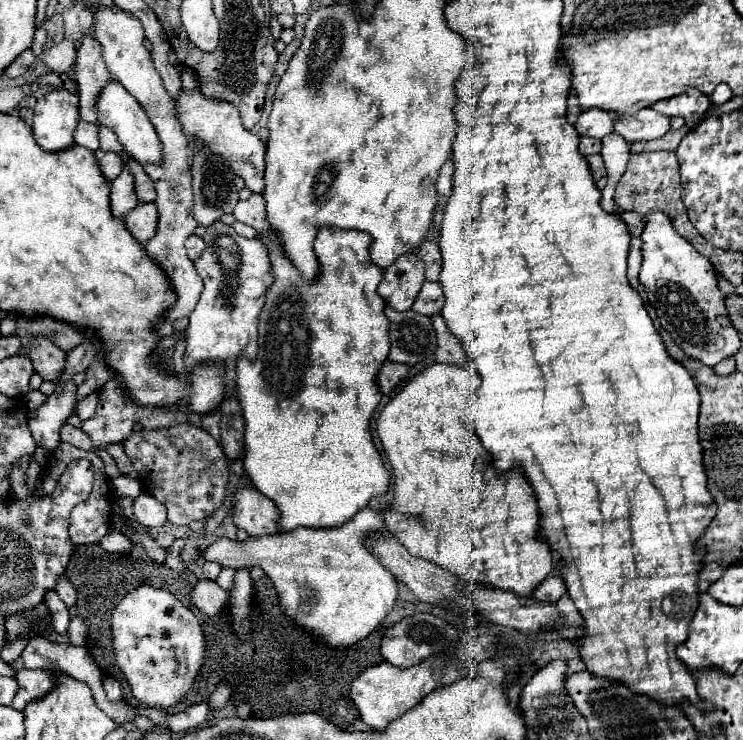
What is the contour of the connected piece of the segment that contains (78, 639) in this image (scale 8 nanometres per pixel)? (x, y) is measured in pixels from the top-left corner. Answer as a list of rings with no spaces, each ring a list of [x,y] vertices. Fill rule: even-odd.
[[[74,617],[70,621],[70,627],[68,627],[70,643],[72,645],[84,645],[86,643],[86,631],[88,631],[88,625],[86,625],[84,617]]]

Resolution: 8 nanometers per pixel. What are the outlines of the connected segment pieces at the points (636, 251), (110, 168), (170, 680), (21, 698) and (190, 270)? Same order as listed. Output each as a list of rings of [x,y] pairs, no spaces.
[[[632,237],[632,241],[630,241],[630,251],[628,251],[628,281],[630,281],[630,285],[632,285],[632,287],[644,297],[644,301],[646,301],[646,291],[644,291],[644,287],[642,287],[640,281],[638,281],[638,273],[640,273],[640,265],[642,265],[640,247],[642,247],[640,237]]]
[[[98,149],[96,159],[98,159],[98,165],[100,165],[100,169],[108,181],[114,181],[120,175],[120,171],[122,171],[122,157],[120,155],[104,153],[102,149]]]
[[[138,587],[128,593],[112,613],[114,653],[138,703],[170,709],[192,688],[204,657],[204,633],[196,615],[172,593]]]
[[[22,669],[16,673],[16,679],[20,683],[20,689],[12,701],[12,707],[18,711],[22,711],[30,701],[36,701],[46,693],[50,693],[56,685],[56,679],[52,677],[52,673],[38,671],[38,669],[36,671]]]
[[[96,5],[96,9],[90,9],[90,13],[94,15],[92,37],[102,45],[102,57],[104,57],[106,69],[110,69],[112,79],[120,81],[124,85],[124,89],[130,91],[138,99],[138,103],[146,109],[146,113],[148,113],[148,117],[164,145],[164,149],[162,149],[164,163],[144,167],[148,177],[154,181],[156,205],[158,205],[158,213],[160,213],[156,235],[146,243],[146,251],[166,271],[166,275],[178,295],[178,303],[166,311],[166,317],[170,317],[170,321],[188,317],[194,311],[194,305],[198,303],[198,297],[202,291],[202,279],[198,277],[194,263],[186,257],[186,251],[184,251],[184,241],[198,227],[198,223],[192,215],[192,203],[194,203],[192,175],[190,175],[190,167],[186,163],[188,141],[182,133],[182,127],[178,125],[178,119],[174,117],[174,101],[166,93],[162,79],[160,79],[158,71],[154,69],[150,51],[144,47],[142,23],[138,23],[138,19],[132,13],[120,9],[118,5],[110,5],[110,7]]]

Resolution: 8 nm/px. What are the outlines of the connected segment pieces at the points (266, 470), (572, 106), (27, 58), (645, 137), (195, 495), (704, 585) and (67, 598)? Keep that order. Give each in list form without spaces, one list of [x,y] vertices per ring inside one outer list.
[[[250,195],[250,199],[238,201],[238,205],[234,207],[234,217],[236,217],[236,221],[242,221],[242,223],[246,223],[258,231],[258,237],[262,239],[262,243],[268,251],[268,259],[270,259],[272,273],[274,273],[274,283],[270,285],[270,289],[266,293],[266,305],[262,307],[260,317],[258,317],[258,345],[260,345],[258,355],[254,361],[248,361],[244,355],[238,357],[238,361],[236,361],[236,395],[238,395],[240,405],[244,409],[244,421],[246,421],[246,457],[244,457],[246,475],[260,493],[264,493],[268,499],[272,499],[278,505],[278,509],[282,513],[282,519],[278,521],[282,531],[292,531],[296,527],[316,527],[316,529],[338,527],[338,525],[350,521],[350,517],[354,517],[354,513],[364,509],[374,495],[386,493],[388,483],[390,483],[390,475],[384,469],[382,457],[376,451],[376,447],[372,443],[372,435],[370,435],[370,419],[372,419],[376,405],[382,399],[382,393],[380,393],[378,383],[376,383],[376,375],[378,375],[378,371],[380,371],[380,367],[386,361],[388,351],[390,351],[388,321],[384,315],[386,305],[384,305],[382,297],[378,295],[382,269],[378,265],[374,265],[370,259],[372,237],[362,233],[362,231],[344,231],[338,227],[324,225],[318,231],[316,241],[314,241],[314,253],[316,253],[318,263],[320,263],[320,273],[316,275],[314,281],[306,281],[300,275],[300,271],[292,265],[292,261],[286,257],[286,253],[282,251],[282,243],[278,241],[276,231],[270,229],[270,223],[266,221],[266,215],[264,215],[262,195]]]
[[[571,92],[568,97],[568,109],[566,109],[566,119],[568,119],[568,123],[574,125],[576,119],[578,119],[578,115],[580,115],[580,109],[578,109],[578,97],[576,97],[575,93]]]
[[[26,49],[8,69],[6,69],[6,77],[20,77],[20,75],[24,75],[26,71],[28,71],[28,67],[34,63],[34,59],[36,59],[36,55],[32,53],[32,49]]]
[[[640,109],[634,117],[620,117],[614,123],[614,131],[626,141],[650,141],[670,131],[670,117],[650,109]]]
[[[178,423],[178,425],[170,425],[166,429],[142,429],[132,433],[124,443],[124,451],[130,457],[134,469],[138,471],[140,479],[144,481],[144,485],[154,485],[152,493],[168,511],[168,521],[176,523],[176,525],[190,525],[192,521],[200,521],[210,517],[226,499],[228,493],[228,461],[224,457],[224,451],[220,449],[220,445],[216,443],[216,439],[206,433],[200,427],[188,425],[188,423]]]
[[[706,563],[704,569],[700,571],[700,577],[698,577],[698,579],[700,579],[700,581],[698,581],[700,593],[706,593],[708,587],[710,587],[712,583],[716,583],[716,581],[724,575],[724,571],[726,571],[724,565],[718,565],[718,563]]]
[[[60,577],[58,585],[56,585],[56,593],[60,595],[60,599],[66,603],[66,607],[72,607],[76,603],[76,593],[74,587],[66,581],[66,577]]]

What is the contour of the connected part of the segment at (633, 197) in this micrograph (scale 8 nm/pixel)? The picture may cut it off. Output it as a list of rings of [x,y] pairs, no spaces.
[[[662,153],[660,161],[638,161],[638,155],[630,155],[628,167],[620,177],[614,193],[614,201],[622,209],[636,209],[644,213],[650,213],[654,209],[664,211],[672,219],[678,233],[682,233],[684,239],[690,239],[690,221],[680,197],[682,197],[682,187],[680,187],[680,167],[676,161],[676,153]]]

